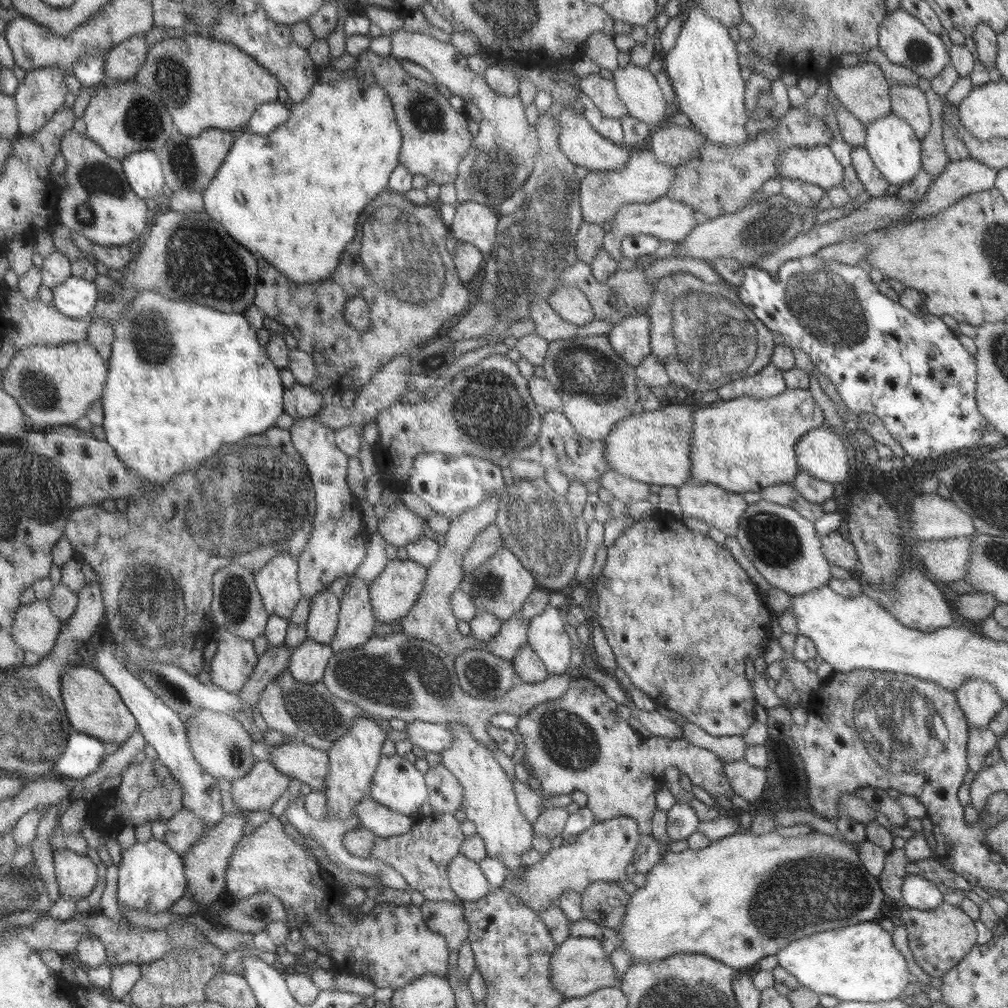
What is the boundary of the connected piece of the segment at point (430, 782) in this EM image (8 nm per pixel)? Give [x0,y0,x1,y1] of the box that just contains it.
[426,763,464,813]

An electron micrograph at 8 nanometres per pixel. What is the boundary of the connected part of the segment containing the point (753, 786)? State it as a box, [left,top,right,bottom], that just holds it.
[723,759,766,803]

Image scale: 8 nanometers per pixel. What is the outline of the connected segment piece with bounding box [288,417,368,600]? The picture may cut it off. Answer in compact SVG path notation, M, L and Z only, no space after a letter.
M318 417L305 419L295 419L293 425L288 429L291 432L292 444L302 453L308 473L316 487L316 520L315 528L311 532L310 542L303 548L302 553L297 558L299 561L299 586L303 592L303 598L312 599L319 595L324 588L331 585L336 578L348 576L352 577L356 573L356 568L362 564L366 558L366 537L368 536L363 521L360 501L352 493L348 486L346 476L348 476L349 456L340 450L339 445L335 442L335 430L324 423L320 423Z

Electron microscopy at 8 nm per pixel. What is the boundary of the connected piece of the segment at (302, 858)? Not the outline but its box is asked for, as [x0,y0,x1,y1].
[221,814,450,989]

